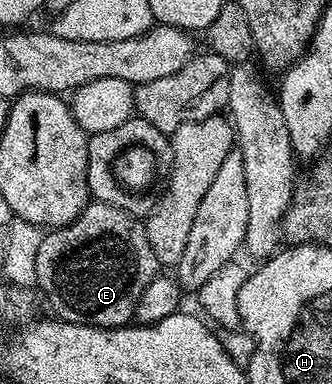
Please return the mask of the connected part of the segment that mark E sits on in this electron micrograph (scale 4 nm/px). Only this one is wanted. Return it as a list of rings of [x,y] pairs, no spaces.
[[[91,200],[71,225],[49,230],[43,236],[40,251],[36,251],[36,289],[42,297],[46,296],[54,312],[51,314],[57,320],[101,329],[120,329],[134,321],[134,312],[140,295],[144,295],[144,287],[148,287],[148,283],[152,283],[152,279],[160,273],[152,243],[148,243],[145,224],[134,216],[133,212],[115,205]]]

